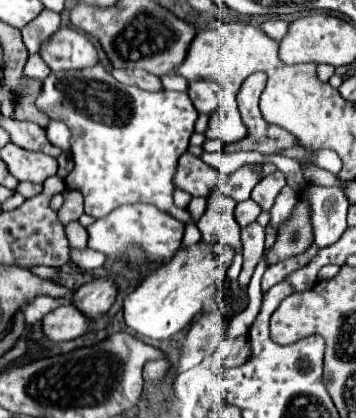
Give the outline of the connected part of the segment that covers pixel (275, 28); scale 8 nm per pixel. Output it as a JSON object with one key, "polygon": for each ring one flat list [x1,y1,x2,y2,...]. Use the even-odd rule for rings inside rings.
{"polygon":[[268,20,268,22,262,22,260,28,262,28,270,38,274,38,274,40,280,42,280,40,286,36,288,26,290,26,290,22,286,22,286,20]]}

